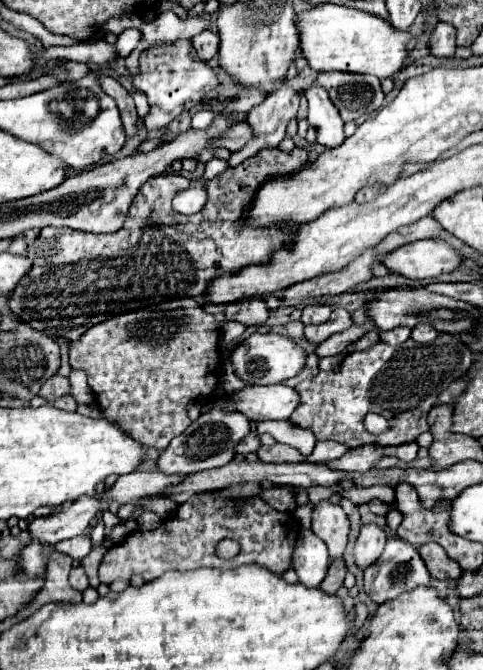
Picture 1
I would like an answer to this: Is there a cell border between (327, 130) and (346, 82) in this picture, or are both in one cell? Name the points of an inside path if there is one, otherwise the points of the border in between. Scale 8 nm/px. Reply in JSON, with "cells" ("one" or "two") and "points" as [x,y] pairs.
{"cells":"two","points":[[315,77],[315,80],[326,89],[332,103],[334,103],[335,108],[338,109],[341,118],[345,122]]}

